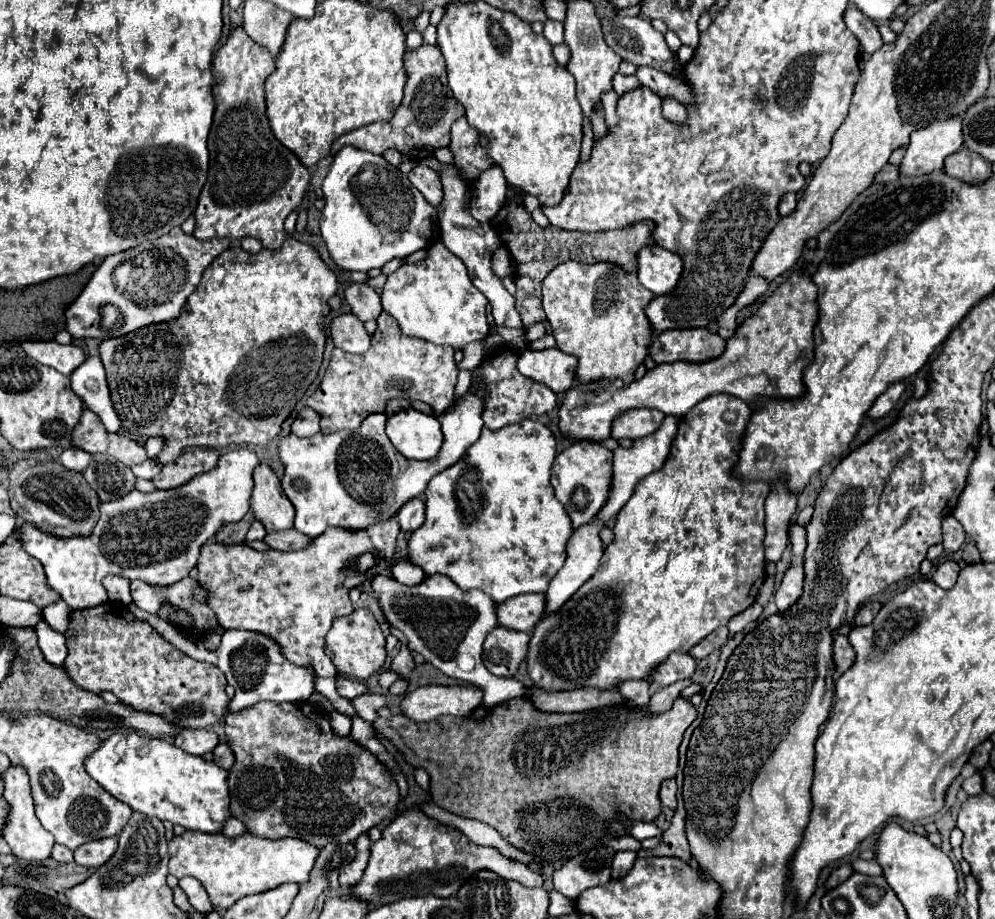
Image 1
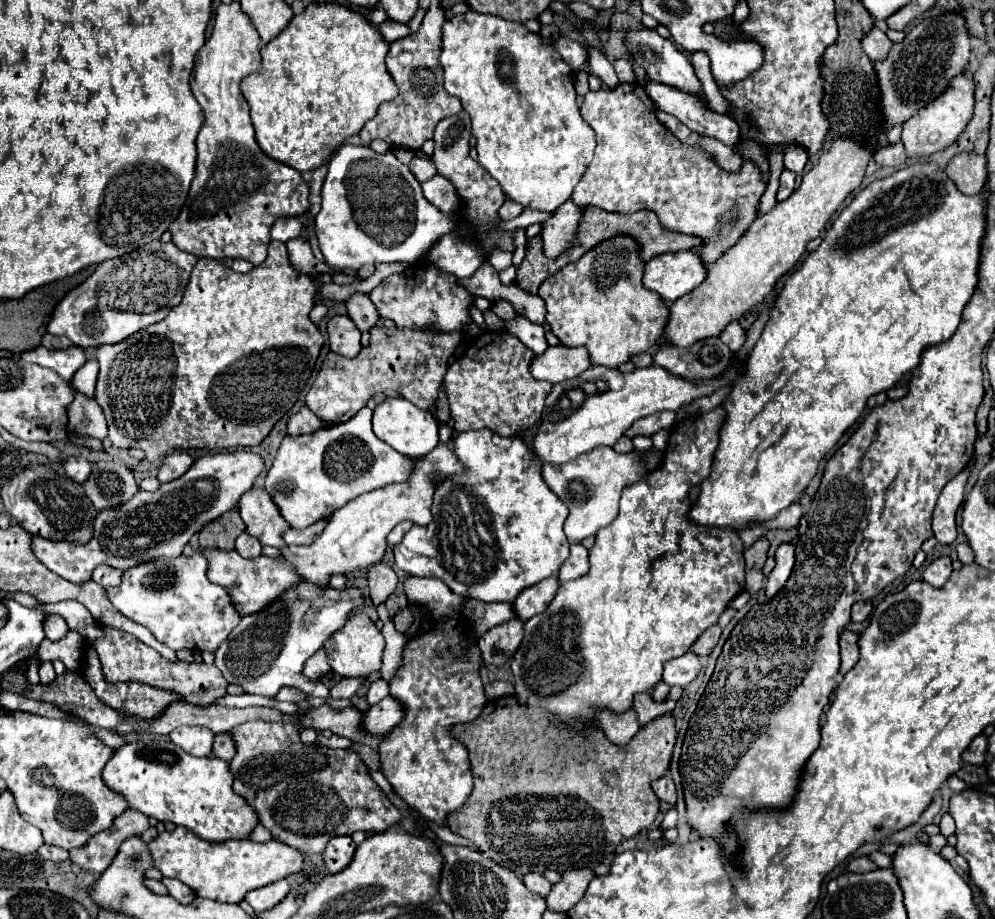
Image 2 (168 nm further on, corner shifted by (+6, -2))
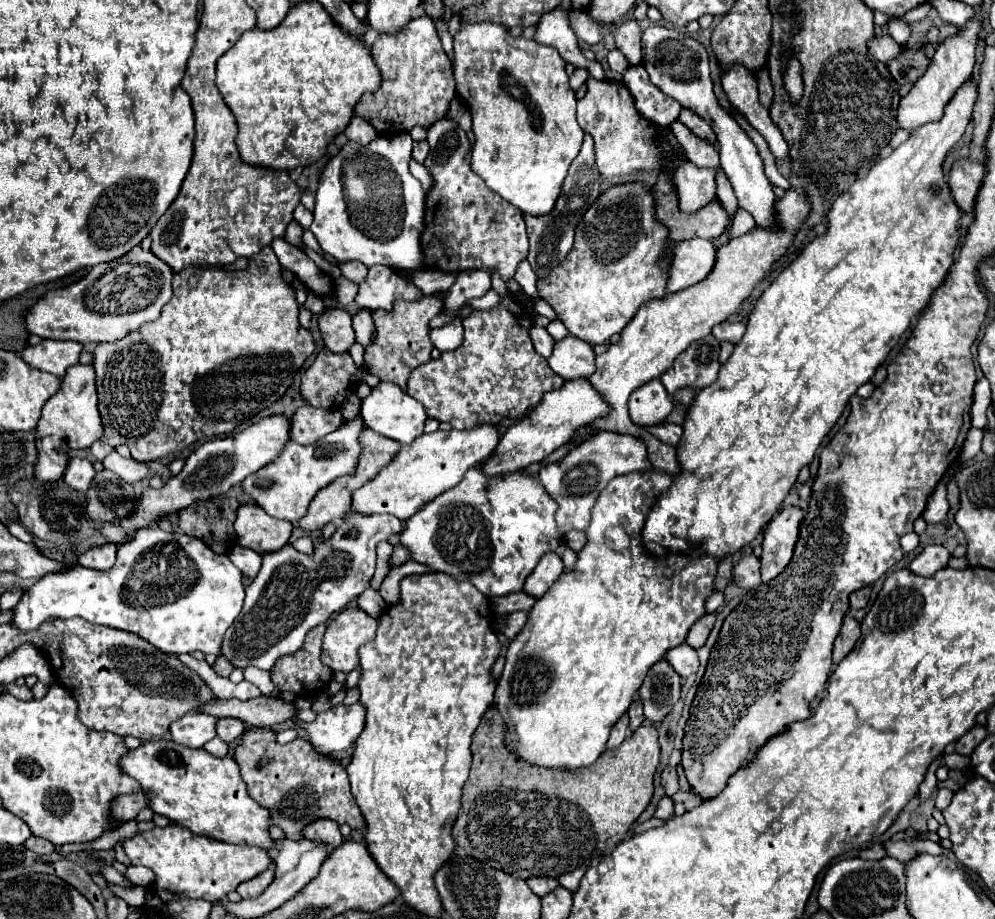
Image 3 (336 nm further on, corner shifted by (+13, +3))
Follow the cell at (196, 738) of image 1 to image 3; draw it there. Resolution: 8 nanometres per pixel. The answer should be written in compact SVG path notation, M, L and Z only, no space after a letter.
M194 712L172 722L170 734L172 734L172 740L178 744L184 744L188 748L202 748L208 740L216 736L216 722L218 718L210 714Z

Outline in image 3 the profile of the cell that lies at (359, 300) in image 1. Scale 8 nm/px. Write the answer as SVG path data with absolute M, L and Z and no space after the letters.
M360 310L358 314L354 314L354 332L356 332L356 342L366 348L374 342L376 336L376 326L372 322L372 312L368 310Z

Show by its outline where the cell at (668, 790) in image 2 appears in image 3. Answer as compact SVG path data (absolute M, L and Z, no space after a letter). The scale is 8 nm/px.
M664 768L664 772L662 772L662 786L664 786L664 790L666 790L666 794L668 796L672 796L672 794L676 794L680 788L678 788L678 774L676 774L676 770L674 768Z

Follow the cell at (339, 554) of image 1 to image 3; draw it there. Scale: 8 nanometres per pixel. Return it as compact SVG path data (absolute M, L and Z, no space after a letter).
M478 424L472 430L436 430L432 434L418 436L412 444L402 446L398 456L380 470L380 474L358 488L352 498L352 510L356 512L386 512L398 518L414 516L426 502L434 500L440 492L456 486L468 468L490 456L500 440L494 424Z

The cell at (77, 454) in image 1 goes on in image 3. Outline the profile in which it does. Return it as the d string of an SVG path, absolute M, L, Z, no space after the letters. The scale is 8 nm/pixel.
M72 458L68 462L68 468L66 468L66 474L64 474L64 482L70 486L70 488L76 488L78 492L86 492L90 488L90 482L94 478L96 470L92 466L90 460L84 460L84 458Z

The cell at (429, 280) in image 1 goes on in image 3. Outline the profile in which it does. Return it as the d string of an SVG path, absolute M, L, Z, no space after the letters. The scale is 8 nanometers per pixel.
M376 266L370 268L368 276L358 284L356 304L366 310L392 310L394 300L418 300L420 296L420 290L408 284L404 272Z

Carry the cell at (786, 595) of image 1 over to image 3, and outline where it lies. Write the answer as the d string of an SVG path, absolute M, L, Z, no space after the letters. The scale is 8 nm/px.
M790 506L778 512L764 528L764 542L760 556L762 582L770 582L788 566L794 554L794 546L798 542L802 518L804 512L796 506Z

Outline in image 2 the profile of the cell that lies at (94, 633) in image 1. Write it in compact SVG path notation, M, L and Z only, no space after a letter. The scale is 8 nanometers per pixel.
M103 627L105 635L101 639L91 641L89 645L95 649L101 667L103 667L103 675L107 683L123 683L123 681L137 681L137 683L145 683L163 691L175 691L183 697L183 701L187 703L195 703L201 707L213 705L219 697L225 697L225 689L227 689L227 681L223 679L223 675L219 673L219 669L215 665L205 665L205 663L185 663L185 661L169 661L163 659L157 651L153 651L151 647L147 647L145 643L141 643L139 639L135 639L129 633L119 633L119 631L111 631L107 627Z

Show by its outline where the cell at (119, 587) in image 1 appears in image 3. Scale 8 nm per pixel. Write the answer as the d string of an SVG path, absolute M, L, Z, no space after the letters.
M102 544L102 546L90 548L78 556L78 562L84 568L96 568L96 570L112 568L114 560L116 560L116 544Z

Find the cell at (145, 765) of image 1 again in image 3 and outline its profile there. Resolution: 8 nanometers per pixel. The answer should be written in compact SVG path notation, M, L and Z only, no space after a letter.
M150 740L138 750L130 750L122 760L124 772L142 784L156 814L186 826L194 834L216 838L228 844L274 848L270 838L270 810L250 798L234 758L216 758L208 750L186 748L172 740Z

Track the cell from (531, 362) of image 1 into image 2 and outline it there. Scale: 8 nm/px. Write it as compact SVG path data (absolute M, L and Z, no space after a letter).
M549 347L543 355L535 355L529 371L539 381L549 381L551 385L557 385L565 379L581 375L585 369L589 369L587 361L587 349L583 347Z

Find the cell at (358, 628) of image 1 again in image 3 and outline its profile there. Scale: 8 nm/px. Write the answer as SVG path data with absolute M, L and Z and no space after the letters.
M348 606L328 624L320 660L332 670L350 672L358 668L358 648L376 636L378 622L356 606Z

